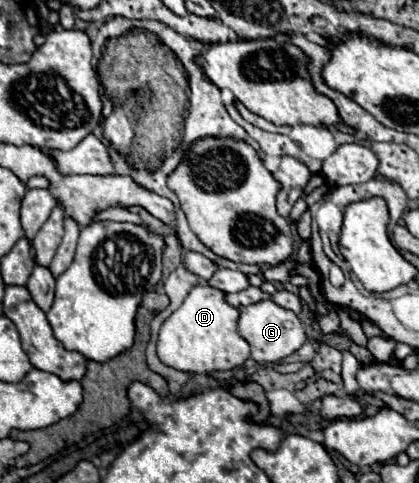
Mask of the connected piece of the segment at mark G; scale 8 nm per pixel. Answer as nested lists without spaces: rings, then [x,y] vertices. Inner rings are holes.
[[[263,300],[251,306],[241,306],[239,312],[241,316],[239,316],[237,332],[251,346],[251,358],[257,362],[279,362],[285,356],[293,354],[297,348],[301,348],[303,342],[307,340],[299,316],[291,310],[277,306],[271,300]]]

